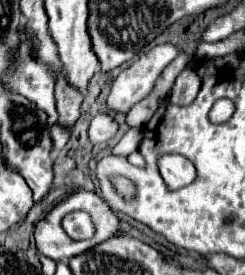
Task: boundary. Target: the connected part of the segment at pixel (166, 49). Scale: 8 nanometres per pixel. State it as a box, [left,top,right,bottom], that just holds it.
[107,44,179,114]

